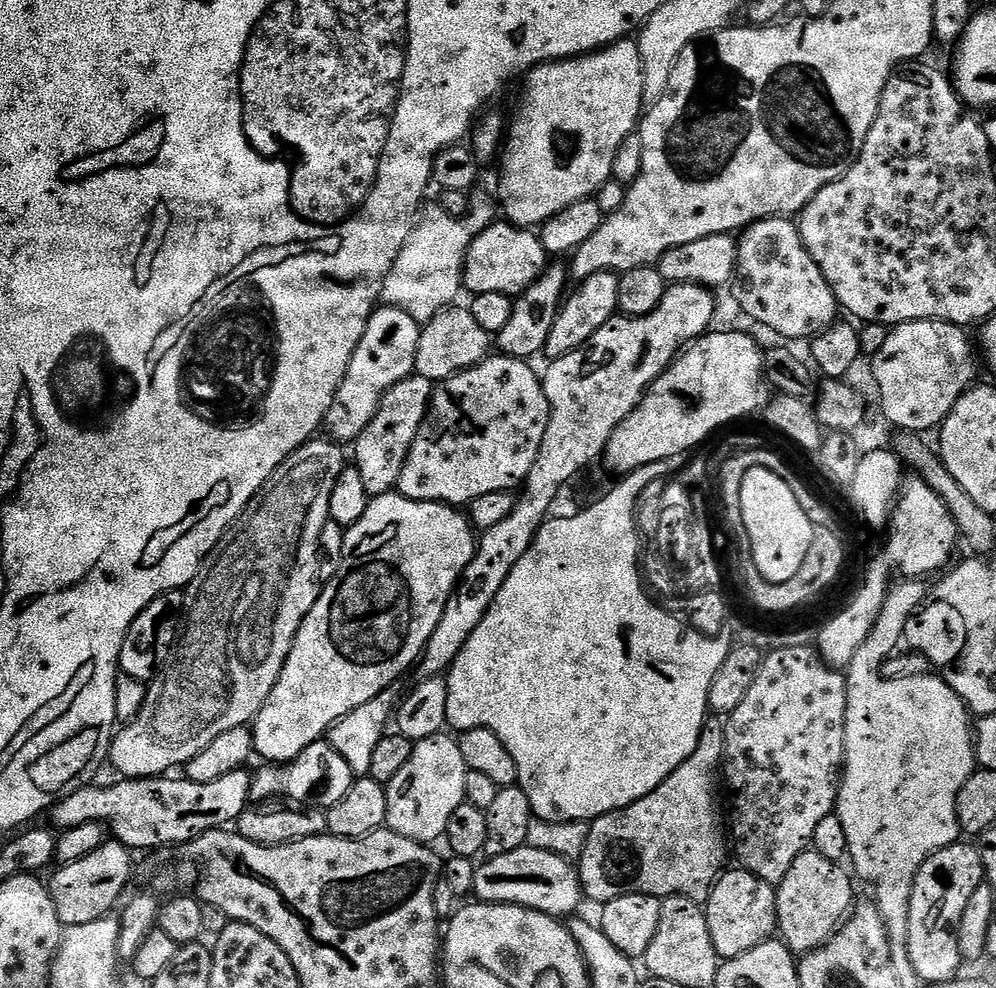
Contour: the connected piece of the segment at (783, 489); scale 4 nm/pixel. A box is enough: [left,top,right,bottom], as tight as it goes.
[742,469,814,583]

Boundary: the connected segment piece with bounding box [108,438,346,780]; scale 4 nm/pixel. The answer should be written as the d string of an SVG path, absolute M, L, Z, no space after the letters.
M313 438L301 446L298 451L290 453L286 458L286 462L282 462L282 466L278 466L276 473L264 483L260 493L244 507L244 513L236 519L231 528L221 538L218 551L211 561L211 564L213 563L212 569L209 572L207 569L203 573L202 579L195 585L195 588L197 587L196 597L193 600L191 597L190 603L187 605L186 623L183 625L178 647L175 649L170 663L161 671L159 676L155 676L148 684L146 702L140 713L129 724L123 725L112 737L112 744L108 748L108 760L120 771L119 775L121 777L133 780L160 778L171 773L168 771L171 768L178 767L179 764L180 767L187 766L195 756L202 754L202 750L206 750L206 746L210 746L210 742L214 742L214 738L218 738L218 734L226 734L226 730L251 725L257 714L262 710L266 698L270 698L270 690L274 690L274 686L282 674L282 666L294 646L294 638L298 634L306 614L310 614L314 602L320 597L322 584L321 581L316 581L316 575L320 572L320 560L322 561L320 535L322 534L322 526L326 526L326 522L330 519L328 515L330 494L346 467L346 461L344 461L345 449L331 439L320 439Z

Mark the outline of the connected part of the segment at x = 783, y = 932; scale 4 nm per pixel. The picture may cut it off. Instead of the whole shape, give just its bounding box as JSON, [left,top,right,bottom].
[776,851,853,954]

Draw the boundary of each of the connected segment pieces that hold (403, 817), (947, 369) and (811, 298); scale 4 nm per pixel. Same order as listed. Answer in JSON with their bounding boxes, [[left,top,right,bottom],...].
[[386,734,468,845],[871,320,978,434],[734,216,838,341]]

